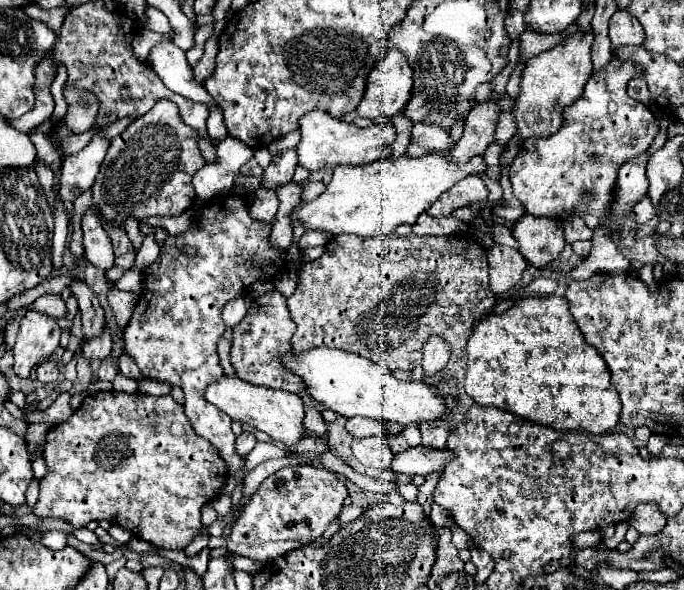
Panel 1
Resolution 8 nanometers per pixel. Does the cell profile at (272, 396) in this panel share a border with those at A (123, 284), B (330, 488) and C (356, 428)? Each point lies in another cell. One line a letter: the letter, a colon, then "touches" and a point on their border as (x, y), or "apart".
A: apart
B: apart
C: apart

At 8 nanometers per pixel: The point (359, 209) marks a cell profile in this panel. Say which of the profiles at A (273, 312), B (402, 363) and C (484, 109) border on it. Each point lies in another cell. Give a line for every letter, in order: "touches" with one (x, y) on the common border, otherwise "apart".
A: apart
B: touches (363, 236)
C: touches (466, 161)

